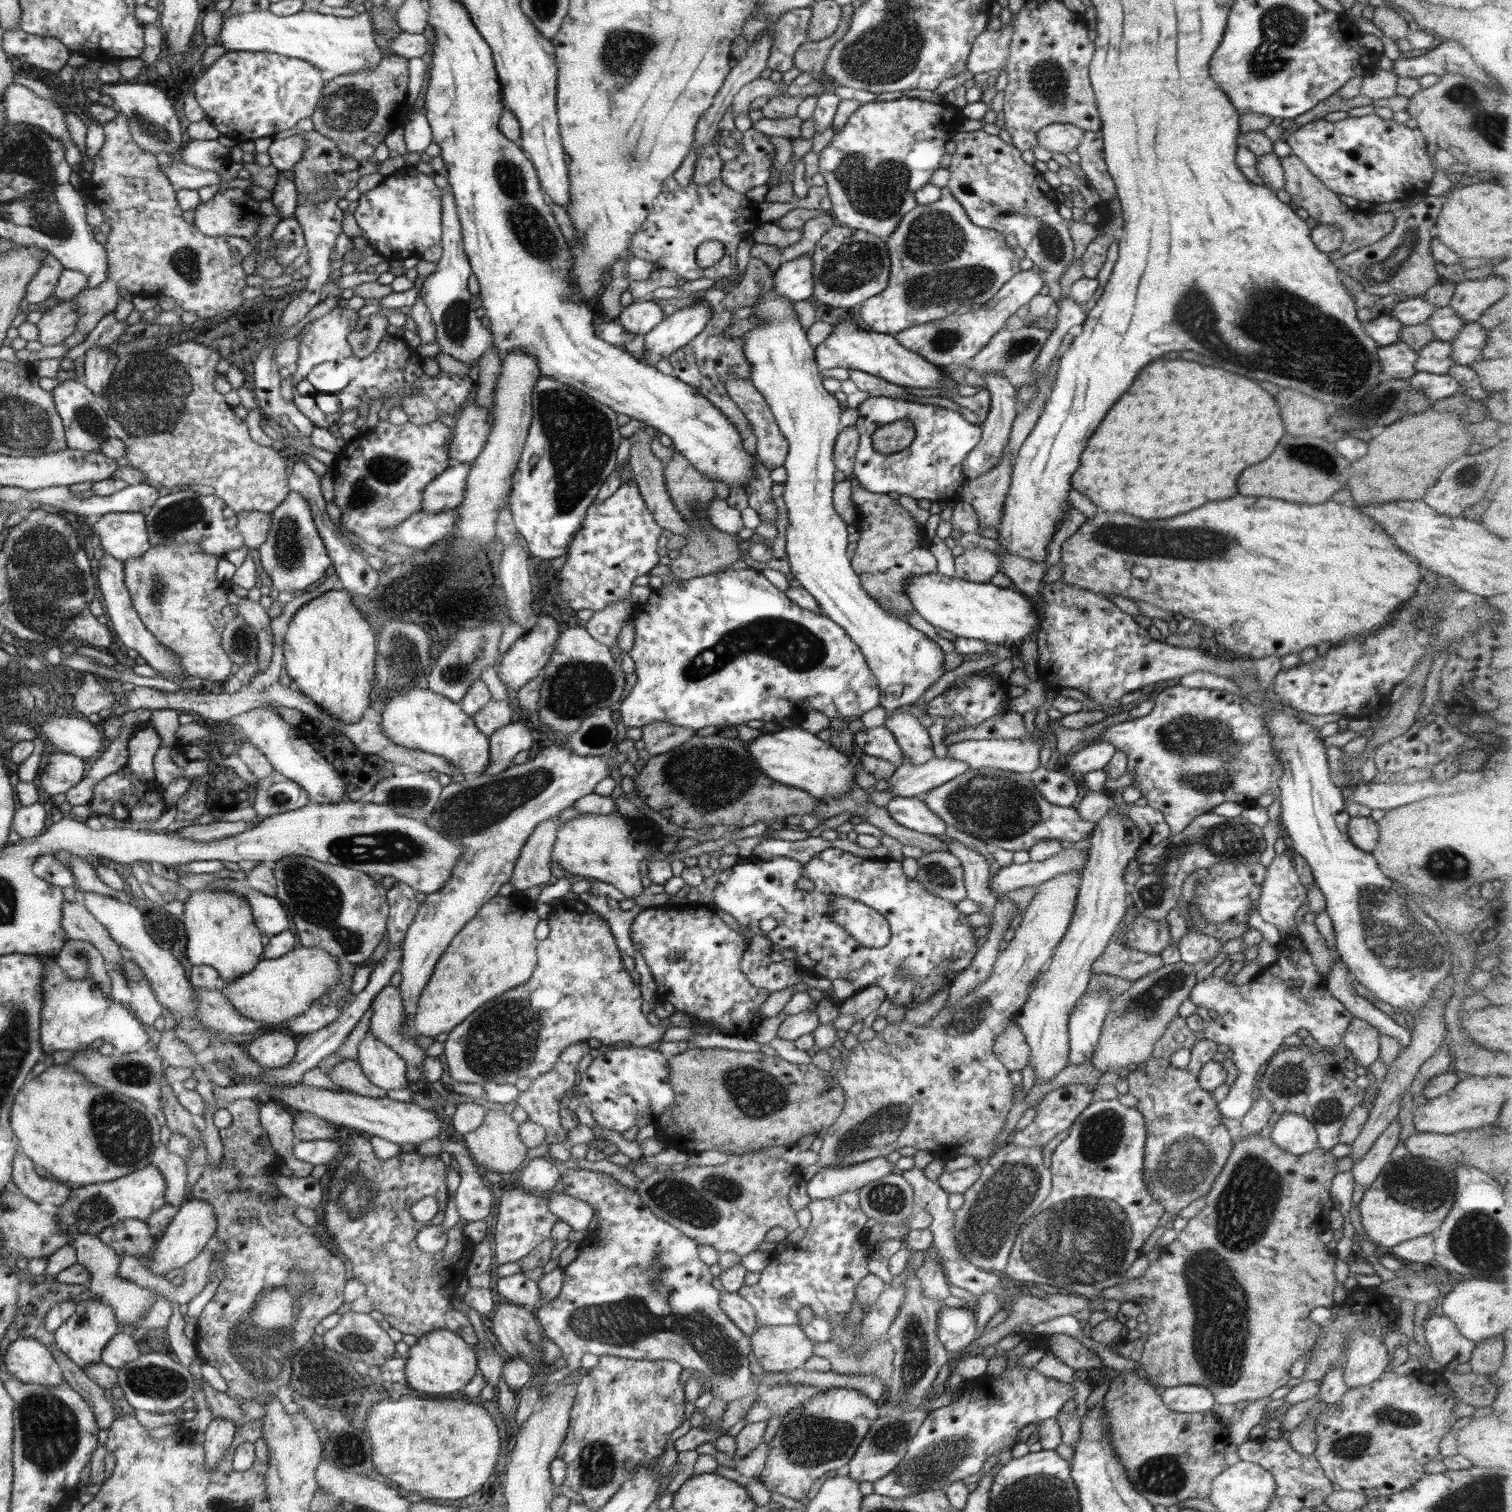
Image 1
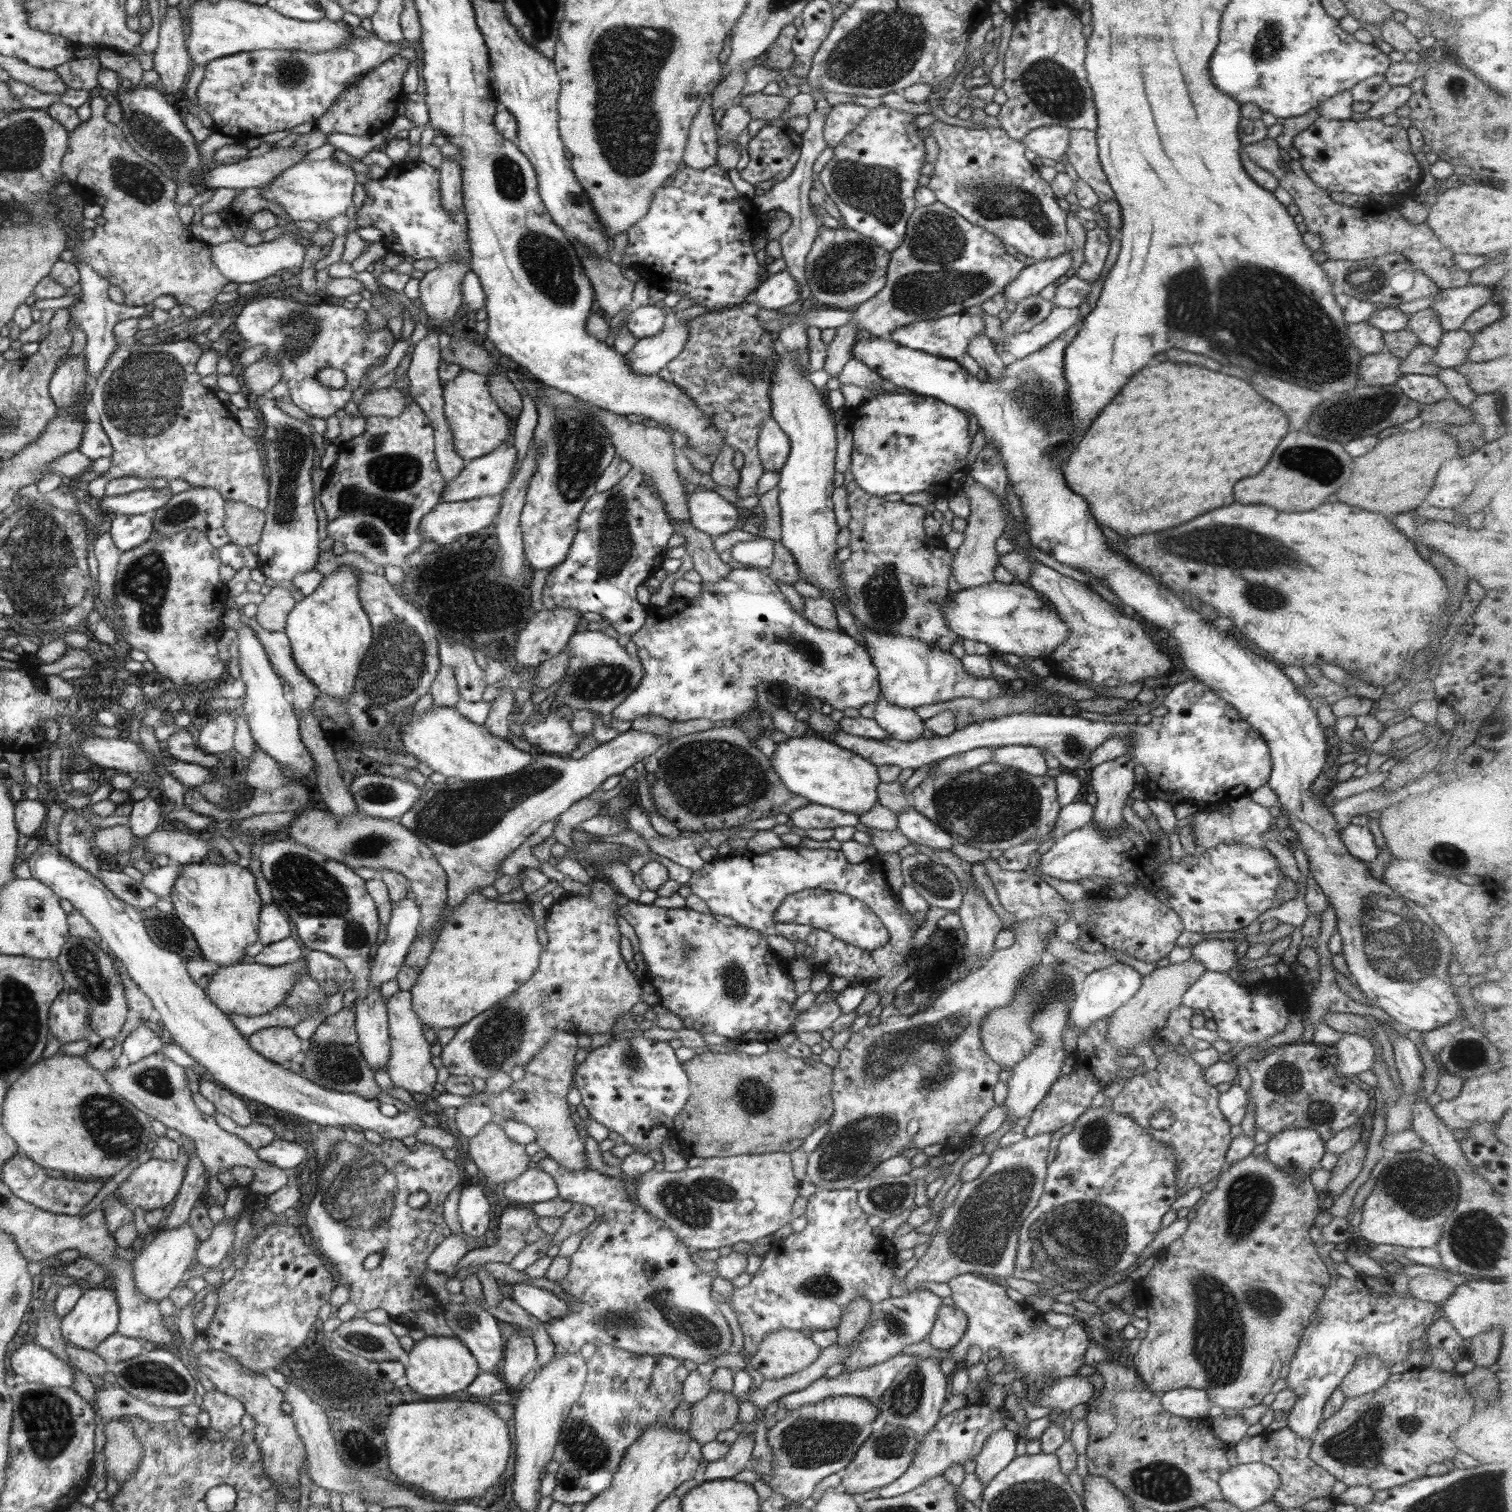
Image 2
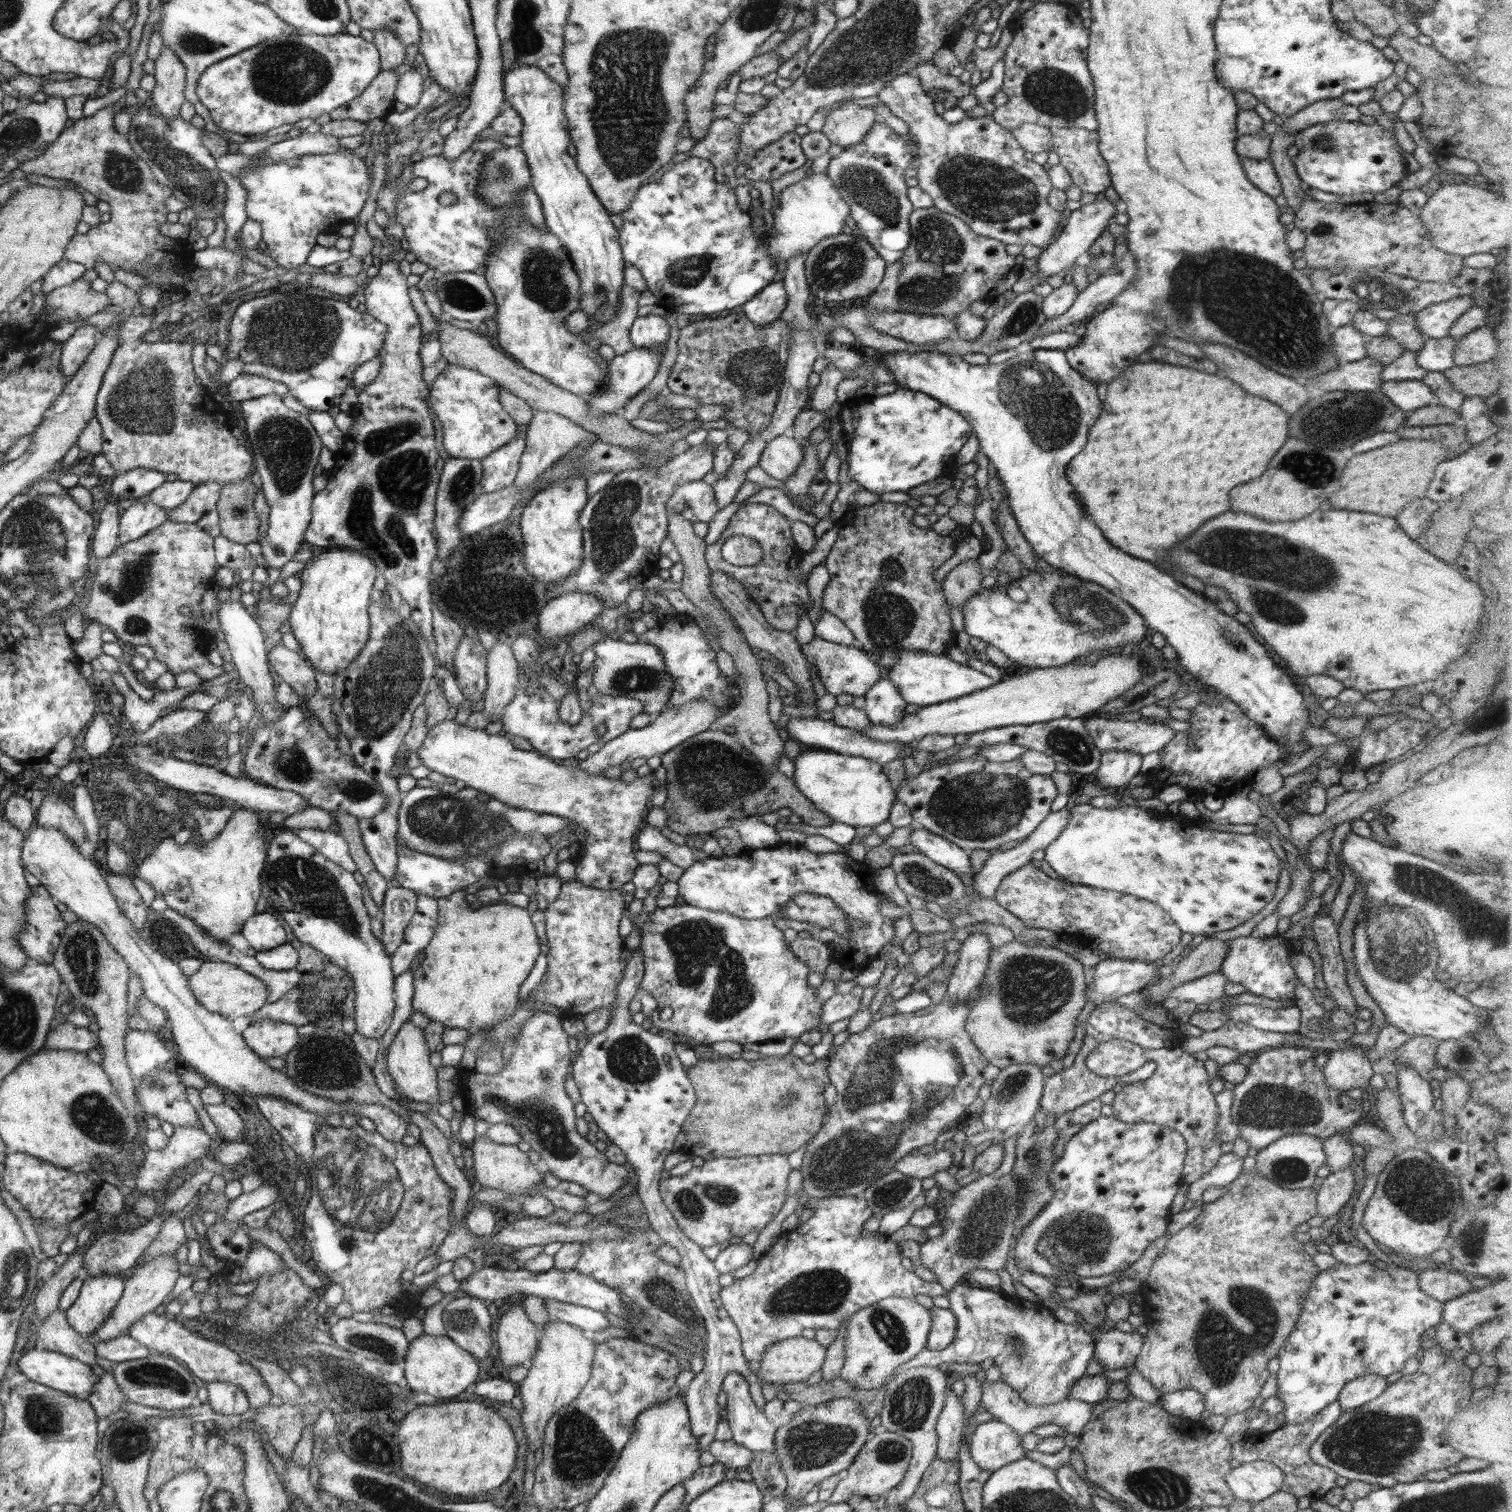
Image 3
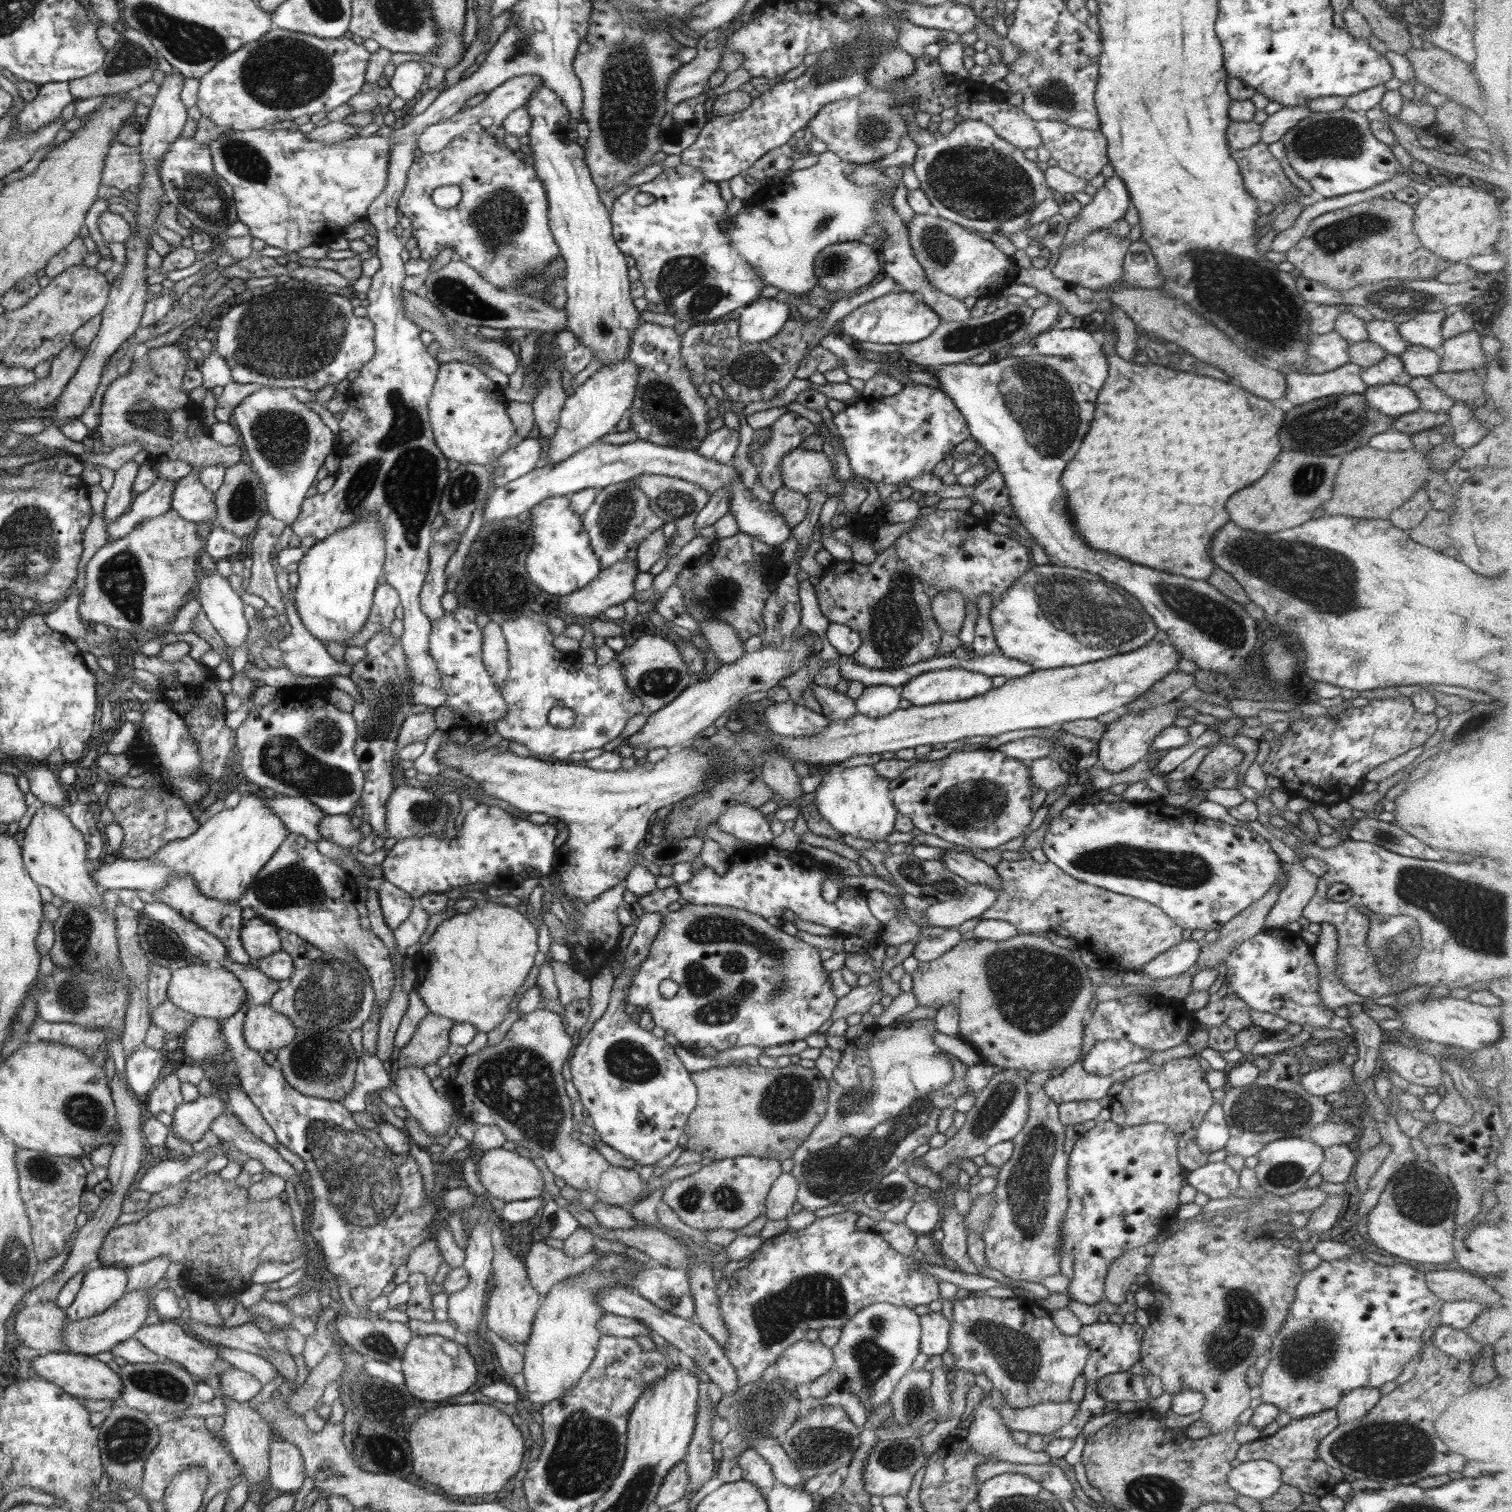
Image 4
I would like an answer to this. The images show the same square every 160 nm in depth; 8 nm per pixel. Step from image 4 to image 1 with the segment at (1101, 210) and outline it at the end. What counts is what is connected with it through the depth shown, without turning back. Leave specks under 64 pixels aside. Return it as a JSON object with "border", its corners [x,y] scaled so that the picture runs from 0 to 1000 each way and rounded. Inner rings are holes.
{"border":[[[685,177],[679,179],[675,179],[655,198],[650,200],[648,204],[642,204],[642,206],[635,208],[635,209],[630,208],[622,212],[603,216],[591,223],[596,229],[608,235],[616,241],[622,243],[628,242],[628,241],[636,241],[646,235],[656,225],[656,223],[659,223],[660,220],[665,217],[665,212],[672,208],[672,205],[675,202],[680,201],[690,188],[690,185],[689,185],[687,179],[685,179]]]}

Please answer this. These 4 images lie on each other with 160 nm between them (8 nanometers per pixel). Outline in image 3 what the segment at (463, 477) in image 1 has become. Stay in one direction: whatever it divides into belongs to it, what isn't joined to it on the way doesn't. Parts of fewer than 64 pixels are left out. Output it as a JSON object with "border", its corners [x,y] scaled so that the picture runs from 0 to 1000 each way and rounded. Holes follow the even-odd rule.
{"border":[[[343,288],[319,304],[318,322],[320,326],[332,324],[339,320],[344,311],[344,303],[347,300],[347,290]]]}

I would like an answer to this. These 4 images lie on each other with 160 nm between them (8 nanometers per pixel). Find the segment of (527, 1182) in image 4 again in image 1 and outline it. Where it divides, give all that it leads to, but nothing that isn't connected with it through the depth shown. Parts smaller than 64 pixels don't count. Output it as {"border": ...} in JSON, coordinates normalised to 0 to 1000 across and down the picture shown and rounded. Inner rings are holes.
{"border":[[[331,732],[323,735],[319,743],[307,751],[308,759],[312,763],[315,770],[318,770],[323,774],[330,775],[335,779],[337,778],[337,775],[343,774],[349,763],[349,759],[346,754],[344,754],[343,744],[339,740],[337,733]]]}

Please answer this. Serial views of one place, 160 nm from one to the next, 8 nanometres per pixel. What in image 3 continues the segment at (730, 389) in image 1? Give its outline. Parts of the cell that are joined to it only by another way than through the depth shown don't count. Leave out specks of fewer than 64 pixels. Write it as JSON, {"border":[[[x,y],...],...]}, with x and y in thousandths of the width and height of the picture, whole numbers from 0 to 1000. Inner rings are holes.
{"border":[[[521,287],[512,289],[504,298],[501,308],[511,316],[520,319],[532,304],[530,292]]]}

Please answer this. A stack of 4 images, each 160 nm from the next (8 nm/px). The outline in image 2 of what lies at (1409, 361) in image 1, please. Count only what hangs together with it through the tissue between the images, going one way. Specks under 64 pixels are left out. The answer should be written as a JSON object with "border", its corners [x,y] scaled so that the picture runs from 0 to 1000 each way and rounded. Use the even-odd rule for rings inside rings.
{"border":[[[915,232],[912,234],[902,235],[897,247],[899,247],[899,253],[903,253],[903,255],[919,255],[923,254],[928,248],[926,247],[926,241],[927,241],[927,237]]]}

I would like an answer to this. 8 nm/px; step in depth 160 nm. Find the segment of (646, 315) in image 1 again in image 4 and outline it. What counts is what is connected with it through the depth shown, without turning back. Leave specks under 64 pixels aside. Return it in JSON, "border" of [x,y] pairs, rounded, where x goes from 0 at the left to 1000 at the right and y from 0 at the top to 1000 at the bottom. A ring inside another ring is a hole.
{"border":[[[433,213],[424,214],[421,221],[418,222],[417,237],[422,242],[422,255],[418,269],[415,271],[419,284],[425,292],[429,292],[437,295],[452,296],[460,299],[460,296],[468,287],[467,264],[462,261],[460,255],[456,251],[455,243],[452,243],[452,238],[450,238],[450,224],[446,217],[440,217]]]}

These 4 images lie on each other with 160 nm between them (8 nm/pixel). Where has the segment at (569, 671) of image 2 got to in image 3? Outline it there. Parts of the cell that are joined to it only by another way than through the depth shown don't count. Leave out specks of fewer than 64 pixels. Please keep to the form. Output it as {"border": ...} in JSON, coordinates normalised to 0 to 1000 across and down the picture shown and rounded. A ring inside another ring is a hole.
{"border":[[[399,420],[394,426],[392,426],[394,437],[392,438],[392,452],[390,458],[402,460],[413,460],[420,462],[425,465],[426,470],[436,473],[440,470],[445,450],[439,439],[438,433],[431,426],[425,426],[422,424],[415,425],[410,423],[405,423]]]}

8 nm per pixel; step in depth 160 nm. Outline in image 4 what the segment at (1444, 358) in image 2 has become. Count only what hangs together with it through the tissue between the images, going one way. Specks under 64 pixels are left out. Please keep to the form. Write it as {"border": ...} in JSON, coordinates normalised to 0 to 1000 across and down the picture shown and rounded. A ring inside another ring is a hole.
{"border":[[[933,228],[930,233],[925,235],[925,237],[927,238],[929,245],[933,249],[946,249],[952,244],[952,232],[946,231],[942,229]]]}

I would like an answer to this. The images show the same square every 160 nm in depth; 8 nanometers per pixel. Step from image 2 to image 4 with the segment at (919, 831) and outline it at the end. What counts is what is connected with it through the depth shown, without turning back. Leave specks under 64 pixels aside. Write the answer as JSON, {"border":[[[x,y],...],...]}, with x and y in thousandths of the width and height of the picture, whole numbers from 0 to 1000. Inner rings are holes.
{"border":[[[626,562],[621,569],[626,573],[626,575],[638,581],[642,585],[655,586],[658,589],[658,591],[663,588],[663,581],[659,574],[649,569],[646,569],[644,565]]]}

